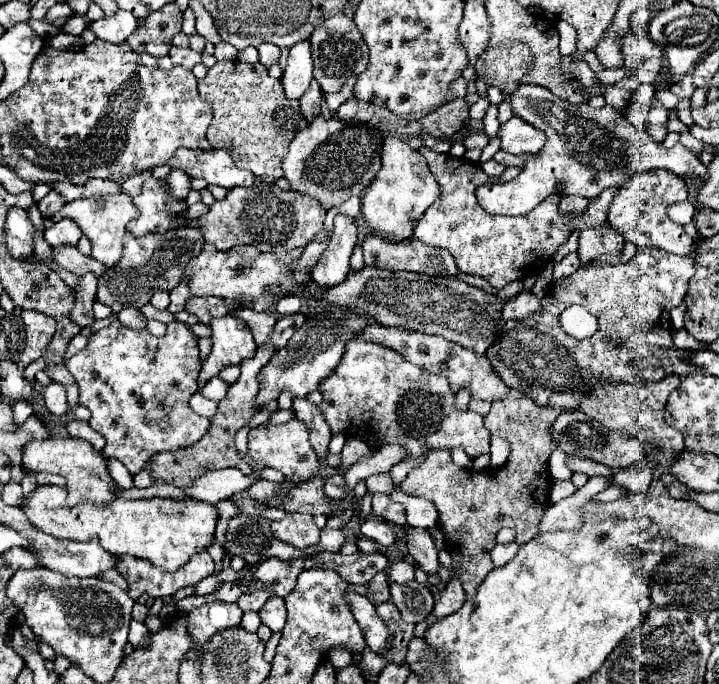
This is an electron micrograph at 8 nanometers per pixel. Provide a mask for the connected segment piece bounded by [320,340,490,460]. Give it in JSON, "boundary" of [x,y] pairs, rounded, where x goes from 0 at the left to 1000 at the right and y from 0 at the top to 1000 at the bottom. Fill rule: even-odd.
{"boundary":[[[487,497],[467,544],[462,544],[462,550],[456,550],[445,558],[445,573],[448,573],[445,599],[451,602],[451,614],[462,626],[462,635],[476,632],[481,637],[498,637],[517,652],[554,646],[567,655],[570,670],[584,667],[590,652],[598,658],[643,655],[656,673],[665,670],[668,664],[682,661],[682,632],[673,626],[670,608],[662,602],[654,602],[654,599],[634,602],[631,576],[626,573],[623,556],[612,553],[590,538],[567,532],[554,515],[548,515],[537,506],[506,500],[506,497]],[[562,582],[565,582],[565,611],[562,611],[562,599],[554,599],[556,588],[562,591]]]}

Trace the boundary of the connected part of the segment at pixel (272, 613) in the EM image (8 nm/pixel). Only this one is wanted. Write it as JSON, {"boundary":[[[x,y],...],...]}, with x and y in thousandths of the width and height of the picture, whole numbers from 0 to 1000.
{"boundary":[[[378,871],[378,877],[370,877],[367,889],[362,889],[359,898],[378,924],[389,924],[398,912],[398,883],[389,871]]]}

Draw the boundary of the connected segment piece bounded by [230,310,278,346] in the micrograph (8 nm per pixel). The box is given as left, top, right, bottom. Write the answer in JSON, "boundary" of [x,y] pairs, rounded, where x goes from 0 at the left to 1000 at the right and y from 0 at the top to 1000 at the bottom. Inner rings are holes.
{"boundary":[[[323,453],[320,459],[337,465],[350,480],[350,488],[353,488],[353,497],[359,506],[364,506],[370,500],[373,488],[378,485],[378,480],[387,468],[387,462],[381,462],[376,456],[353,456],[353,453]]]}

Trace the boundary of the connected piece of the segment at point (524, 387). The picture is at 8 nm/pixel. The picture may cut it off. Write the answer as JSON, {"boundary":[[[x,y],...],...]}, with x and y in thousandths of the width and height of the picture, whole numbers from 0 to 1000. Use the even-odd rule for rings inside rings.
{"boundary":[[[887,363],[882,377],[871,386],[823,389],[821,383],[818,389],[793,401],[790,406],[779,406],[765,415],[759,433],[754,436],[757,453],[729,468],[707,468],[701,474],[698,491],[679,509],[676,520],[709,567],[737,576],[748,591],[765,591],[782,599],[804,599],[809,579],[818,576],[832,556],[882,558],[885,550],[918,556],[935,544],[940,550],[954,550],[968,538],[957,529],[949,529],[954,515],[940,512],[935,503],[932,450],[943,447],[951,439],[962,398],[965,380],[960,374],[940,374],[918,363]],[[798,444],[812,447],[818,456],[823,456],[823,462],[832,465],[832,482],[821,494],[798,497],[779,477],[779,459]]]}

